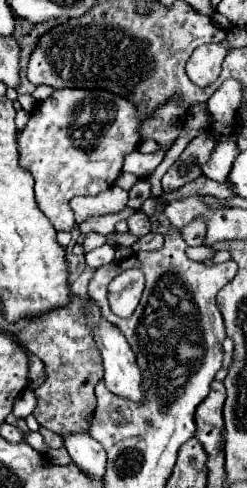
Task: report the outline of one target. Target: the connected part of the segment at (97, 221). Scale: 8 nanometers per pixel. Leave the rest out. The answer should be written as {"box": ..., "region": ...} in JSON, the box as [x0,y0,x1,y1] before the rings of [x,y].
{"box":[79,206,136,234],"region":[[[130,206],[114,212],[114,214],[100,214],[100,216],[92,216],[88,220],[84,220],[82,224],[79,225],[80,232],[88,234],[88,232],[100,232],[100,234],[110,234],[114,232],[114,224],[120,222],[120,220],[126,220],[134,214],[136,210],[132,210]]]}

